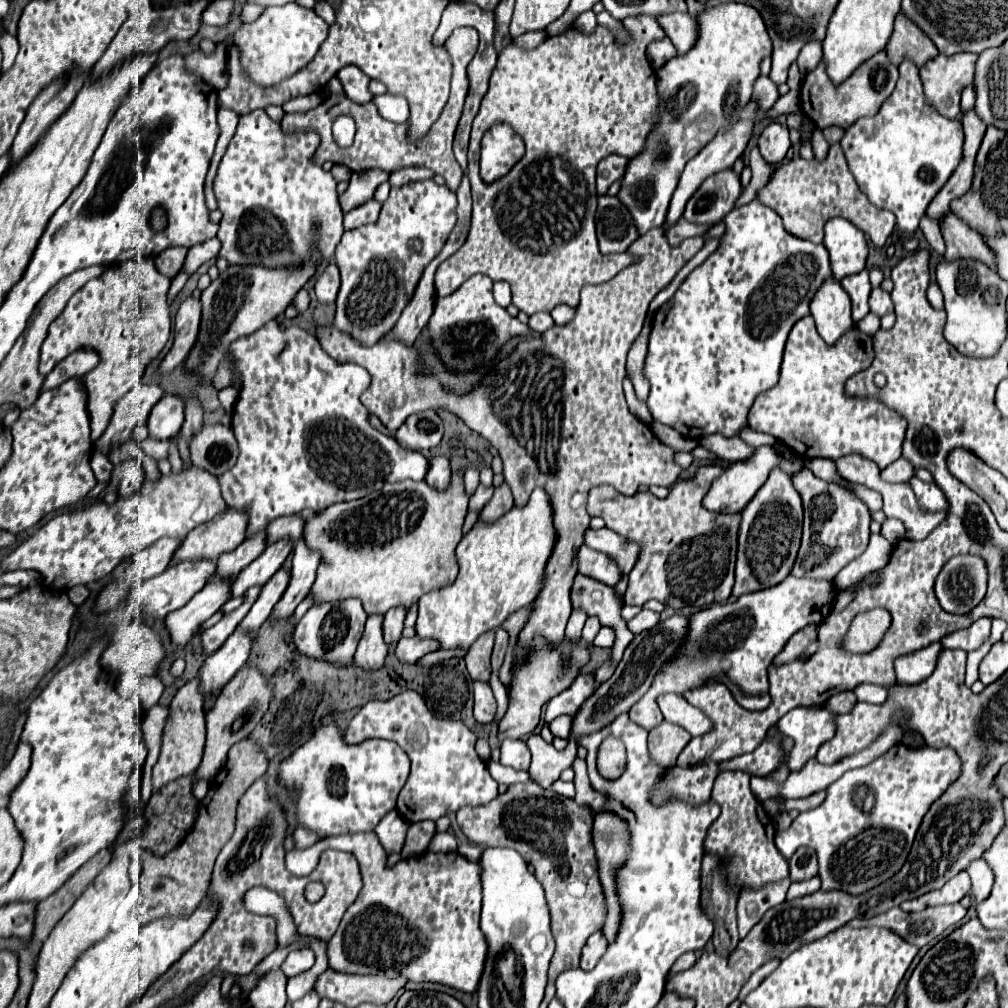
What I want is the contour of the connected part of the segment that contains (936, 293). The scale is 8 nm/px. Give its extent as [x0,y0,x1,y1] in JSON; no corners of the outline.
[928,278,944,310]

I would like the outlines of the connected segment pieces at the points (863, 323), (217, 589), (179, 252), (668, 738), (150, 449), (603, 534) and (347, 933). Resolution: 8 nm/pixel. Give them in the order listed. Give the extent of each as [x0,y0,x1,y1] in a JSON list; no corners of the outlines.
[[856,314,880,336],[166,580,228,646],[156,247,188,280],[648,722,690,768],[140,438,172,462],[584,528,638,574],[286,832,486,992]]

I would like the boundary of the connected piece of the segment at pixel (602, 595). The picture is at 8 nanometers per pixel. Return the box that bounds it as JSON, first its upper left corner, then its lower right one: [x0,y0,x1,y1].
[570,574,632,662]

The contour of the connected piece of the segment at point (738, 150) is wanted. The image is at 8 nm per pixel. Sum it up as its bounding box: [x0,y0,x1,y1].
[664,102,756,226]

